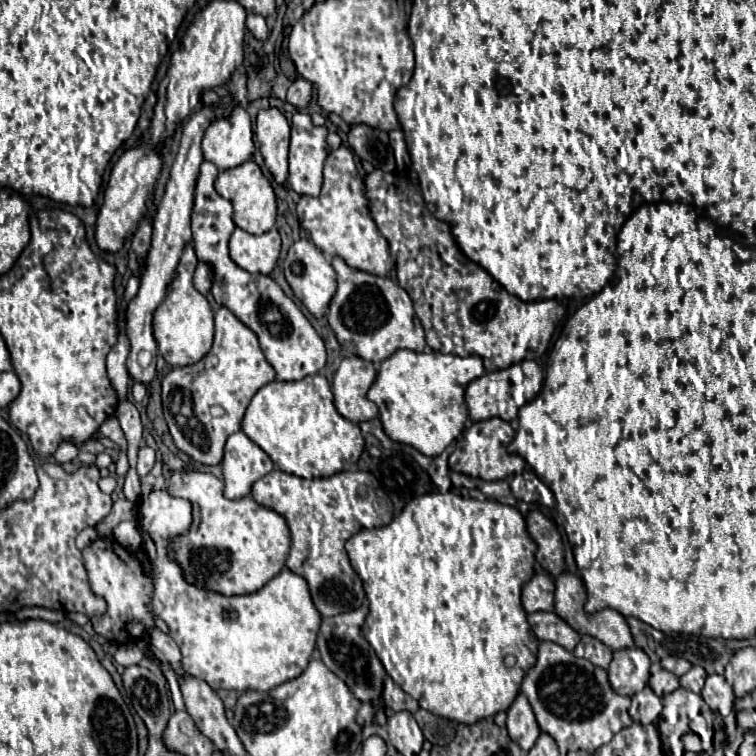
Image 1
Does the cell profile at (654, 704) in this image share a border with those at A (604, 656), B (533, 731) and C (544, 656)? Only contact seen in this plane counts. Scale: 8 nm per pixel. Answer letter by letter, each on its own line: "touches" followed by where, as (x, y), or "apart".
A: apart
B: apart
C: touches (628, 711)

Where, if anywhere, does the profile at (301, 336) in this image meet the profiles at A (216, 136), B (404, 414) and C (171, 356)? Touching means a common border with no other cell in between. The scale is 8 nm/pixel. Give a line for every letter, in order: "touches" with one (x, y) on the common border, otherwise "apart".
A: touches (213, 163)
B: apart
C: touches (194, 251)

